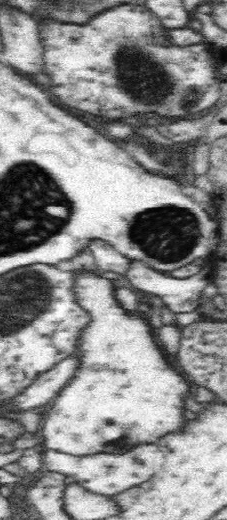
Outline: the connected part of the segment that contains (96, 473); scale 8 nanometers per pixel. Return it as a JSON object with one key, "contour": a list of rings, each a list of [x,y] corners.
{"contour":[[[135,443],[129,449],[125,449],[121,455],[105,453],[105,451],[71,455],[53,450],[47,450],[41,454],[44,470],[56,471],[64,476],[69,475],[89,491],[115,496],[145,481],[156,472],[155,469],[157,471],[161,469],[161,457],[159,457],[159,451],[155,451],[155,447],[157,447],[155,443]]]}

